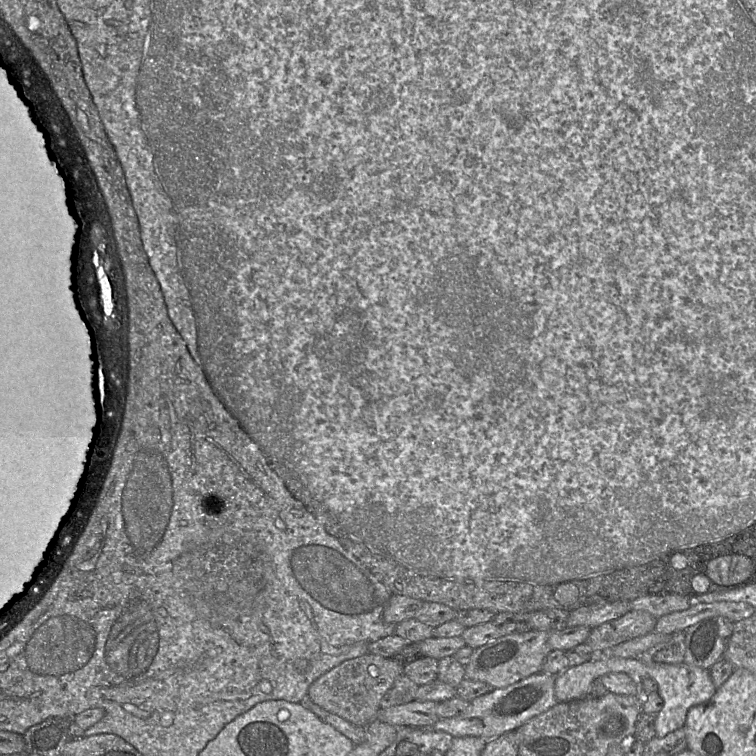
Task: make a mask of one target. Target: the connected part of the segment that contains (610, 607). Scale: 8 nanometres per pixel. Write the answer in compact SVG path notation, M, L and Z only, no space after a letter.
M616 601L582 606L570 611L566 627L586 626L591 629L631 611L631 601Z

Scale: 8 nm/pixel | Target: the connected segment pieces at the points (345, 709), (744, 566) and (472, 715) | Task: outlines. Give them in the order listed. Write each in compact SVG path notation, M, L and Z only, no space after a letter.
M367 653L344 661L320 676L310 685L308 697L326 711L354 725L366 727L375 719L383 696L403 671L404 664L399 660Z
M731 552L712 559L701 573L710 582L710 590L726 590L749 582L754 573L752 559L744 554Z
M538 672L504 688L475 698L461 715L439 719L433 730L449 734L452 738L474 736L489 741L504 733L516 730L533 717L547 711L558 703L554 691L555 676Z

